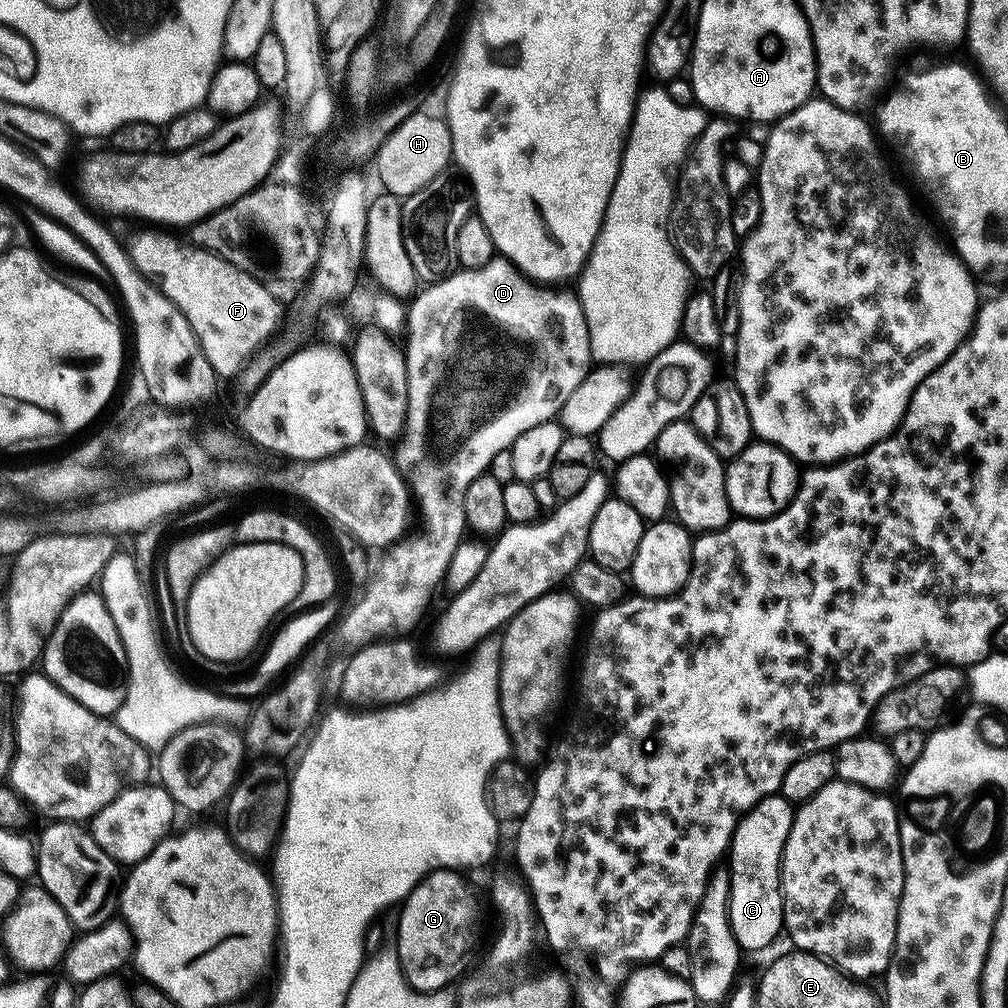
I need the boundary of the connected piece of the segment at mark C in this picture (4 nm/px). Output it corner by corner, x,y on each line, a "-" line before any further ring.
779,794
767,796
741,820
727,857
728,913
734,938
745,953
768,948
784,926
784,894
780,891
780,863
790,834
794,805

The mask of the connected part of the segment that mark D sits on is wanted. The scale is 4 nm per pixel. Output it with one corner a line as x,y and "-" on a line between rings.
493,258
486,262
486,266
481,268
465,268
457,270
450,276
442,280
429,283
428,288
417,291
410,307
406,312
406,355
408,357
408,417
404,423
404,430
395,445
394,463
401,469
406,477
406,483
411,495
420,503
420,512
424,515
424,533
421,536
409,535
399,542
391,545
390,551
380,560
380,569
375,569
374,579
365,587
364,597
353,606
348,612
348,617
344,620
344,636
348,640
357,640
357,645
363,646
369,642
375,642
389,634
404,634
407,628
412,628
420,620
420,615
428,608
428,603
432,600
432,588
441,587
442,581
450,566
451,556
455,552
461,541
465,539
466,525
464,522
464,495
466,490
470,490
470,482
474,478
485,475
494,458
502,450
511,448
512,443
518,438
518,434
526,434
533,426
538,426
542,422
559,417
560,407
574,394
575,388
588,377
594,361
590,350
590,338
588,337
588,327
584,317
577,305
572,304
564,296
559,296
556,292
551,292
551,287
537,286
529,280
523,272
519,272
512,263
503,258

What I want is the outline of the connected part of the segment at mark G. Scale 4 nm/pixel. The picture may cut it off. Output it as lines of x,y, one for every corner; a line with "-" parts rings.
439,868
418,882
399,905
400,921
396,924
394,951
400,959
405,981
432,980
435,976
455,981
465,971
468,951
476,944
476,923
480,920
480,912
476,909
475,894
460,876
463,875
459,871

